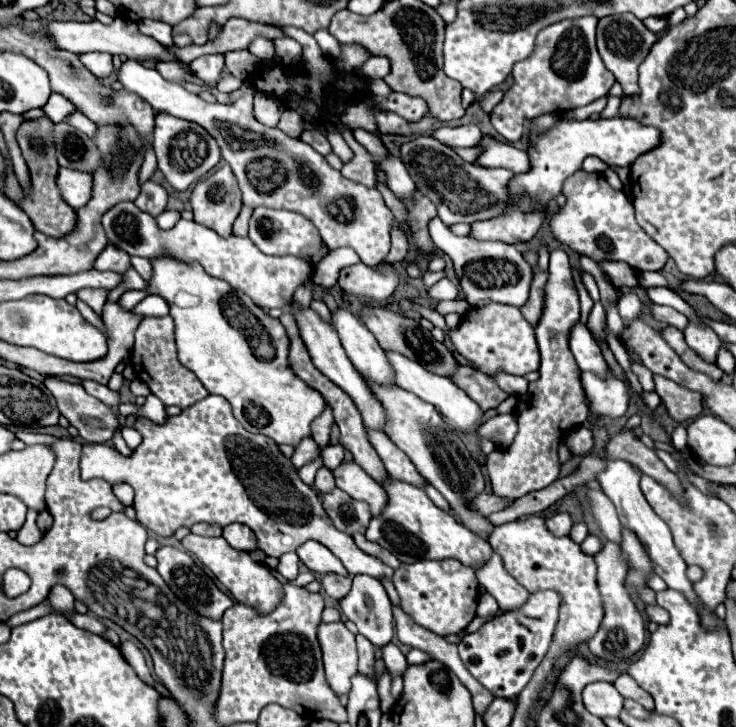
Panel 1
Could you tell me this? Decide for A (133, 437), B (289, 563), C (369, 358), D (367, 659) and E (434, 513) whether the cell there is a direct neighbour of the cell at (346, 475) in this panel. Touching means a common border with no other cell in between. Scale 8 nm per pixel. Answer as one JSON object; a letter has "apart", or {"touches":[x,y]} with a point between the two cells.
{"A":"apart","B":"apart","C":"apart","D":"apart","E":{"touches":[386,499]}}

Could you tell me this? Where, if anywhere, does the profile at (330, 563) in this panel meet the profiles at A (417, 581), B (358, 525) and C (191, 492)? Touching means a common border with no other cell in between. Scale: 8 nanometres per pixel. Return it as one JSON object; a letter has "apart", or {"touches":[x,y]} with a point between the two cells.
{"A":"apart","B":"apart","C":{"touches":[328,549]}}

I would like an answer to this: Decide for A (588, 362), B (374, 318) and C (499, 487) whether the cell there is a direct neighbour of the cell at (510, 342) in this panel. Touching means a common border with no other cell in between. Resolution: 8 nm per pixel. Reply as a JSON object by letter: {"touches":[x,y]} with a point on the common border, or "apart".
{"A":"apart","B":{"touches":[401,311]},"C":{"touches":[538,348]}}

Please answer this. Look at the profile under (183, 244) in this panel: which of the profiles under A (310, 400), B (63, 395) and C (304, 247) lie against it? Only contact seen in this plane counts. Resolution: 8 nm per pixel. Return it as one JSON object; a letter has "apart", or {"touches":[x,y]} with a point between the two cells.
{"A":{"touches":[214,277]},"B":"apart","C":{"touches":[278,255]}}

